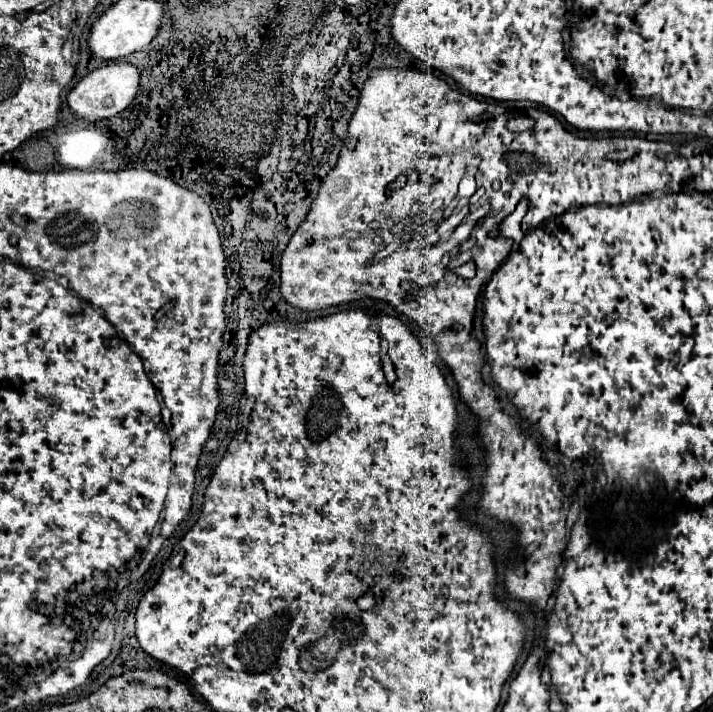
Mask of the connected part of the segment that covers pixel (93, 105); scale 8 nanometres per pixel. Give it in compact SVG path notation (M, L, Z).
M120 61L102 65L100 69L88 73L84 79L80 79L80 83L68 93L68 97L66 97L68 109L78 119L88 121L88 123L96 123L96 121L114 117L132 103L132 99L136 97L138 85L140 85L140 73L134 65L120 63Z

